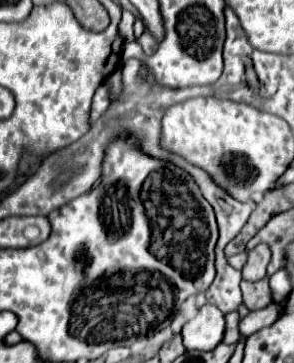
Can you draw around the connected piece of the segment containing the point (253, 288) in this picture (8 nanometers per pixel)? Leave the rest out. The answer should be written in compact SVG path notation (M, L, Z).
M267 279L257 281L257 283L241 281L241 291L243 291L243 303L247 305L249 311L263 309L271 303L271 289L269 289Z

